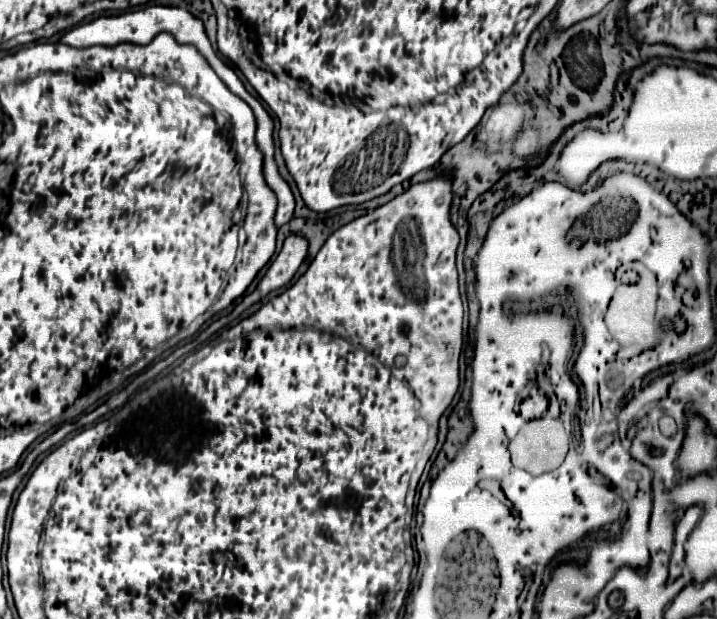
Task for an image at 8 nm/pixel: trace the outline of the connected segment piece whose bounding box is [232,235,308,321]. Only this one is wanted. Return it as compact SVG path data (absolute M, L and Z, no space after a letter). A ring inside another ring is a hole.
M300 235L286 237L282 251L274 259L274 263L268 267L266 275L260 279L256 291L244 295L241 302L234 307L232 311L233 321L238 319L250 305L260 301L260 297L266 297L268 293L288 285L290 279L294 277L294 273L298 271L298 267L302 265L302 261L306 257L306 251L308 251L308 243L306 243L304 237L300 237Z

